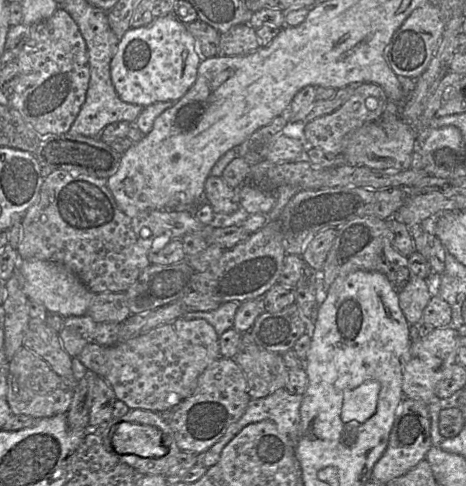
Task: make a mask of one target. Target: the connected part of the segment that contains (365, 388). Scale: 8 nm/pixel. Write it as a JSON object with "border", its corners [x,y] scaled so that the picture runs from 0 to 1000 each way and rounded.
{"border":[[[788,784],[758,802],[740,802],[732,846],[734,868],[777,872],[796,860],[807,846],[815,798],[813,786]]]}

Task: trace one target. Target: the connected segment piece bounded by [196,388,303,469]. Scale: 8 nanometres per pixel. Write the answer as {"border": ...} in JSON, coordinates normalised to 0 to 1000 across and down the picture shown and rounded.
{"border":[[[603,798],[590,805],[588,809],[567,817],[567,819],[556,819],[556,821],[539,821],[521,850],[521,854],[515,858],[515,862],[500,870],[487,887],[481,891],[481,895],[466,907],[459,916],[455,916],[446,926],[423,934],[421,944],[423,944],[423,957],[436,957],[444,965],[453,959],[459,959],[470,953],[474,930],[479,922],[532,872],[539,870],[549,870],[558,868],[564,864],[579,864],[586,866],[597,885],[612,893],[618,903],[624,907],[627,918],[633,920],[633,938],[635,938],[635,920],[637,912],[646,899],[646,858],[644,858],[644,837],[650,825],[650,815],[648,813],[631,813],[624,811],[622,807],[616,805],[614,798]]]}

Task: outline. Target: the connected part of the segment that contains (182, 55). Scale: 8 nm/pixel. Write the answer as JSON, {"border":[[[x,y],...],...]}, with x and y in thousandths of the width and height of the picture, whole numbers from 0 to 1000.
{"border":[[[352,31],[318,53],[281,56],[264,72],[236,130],[238,165],[255,202],[270,212],[300,216],[309,222],[339,210],[382,208],[418,171],[433,123],[421,82],[397,49],[373,31]]]}

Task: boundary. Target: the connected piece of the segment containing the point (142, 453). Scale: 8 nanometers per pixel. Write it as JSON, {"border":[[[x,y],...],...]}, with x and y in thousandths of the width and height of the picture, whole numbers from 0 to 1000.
{"border":[[[281,868],[251,872],[238,899],[238,918],[251,934],[288,934],[307,942],[352,936],[348,889],[337,879]]]}

